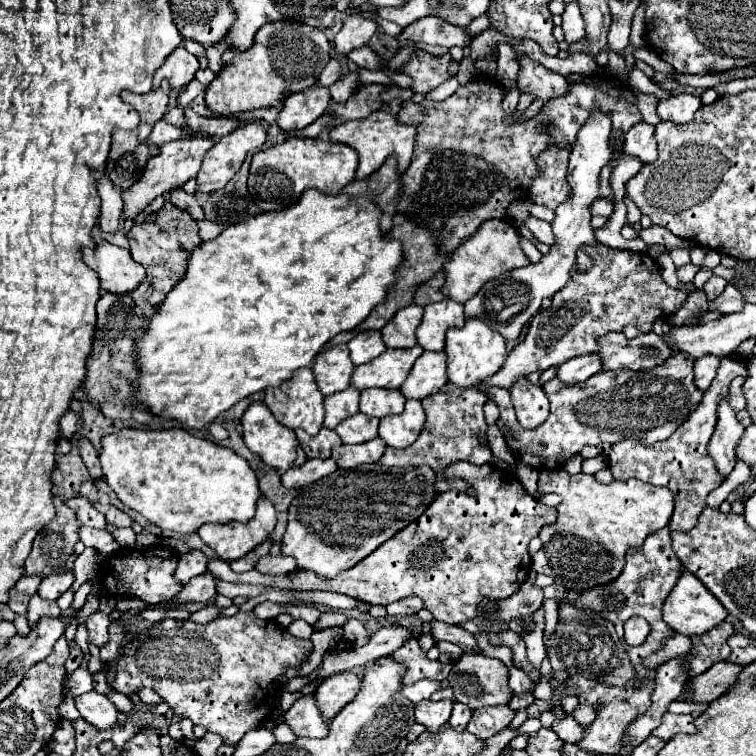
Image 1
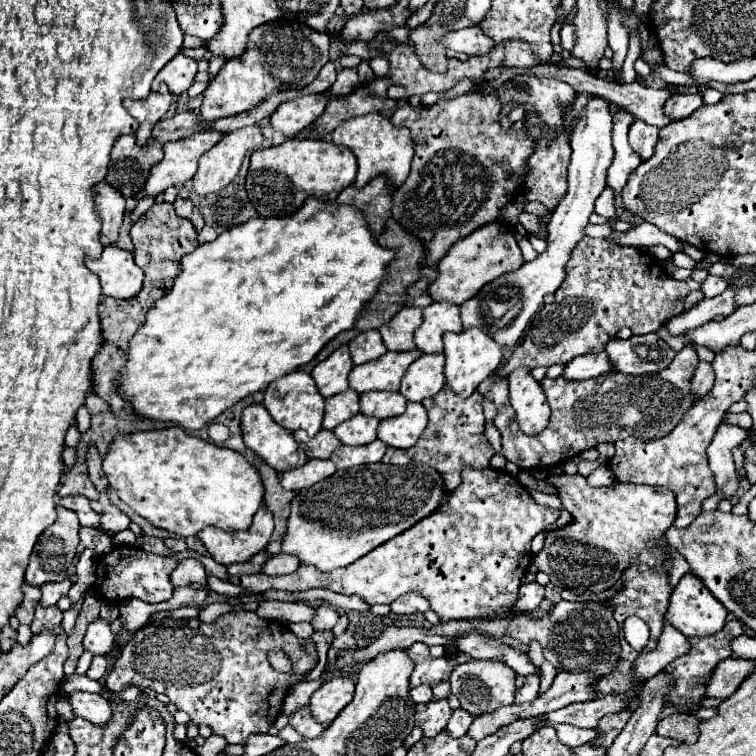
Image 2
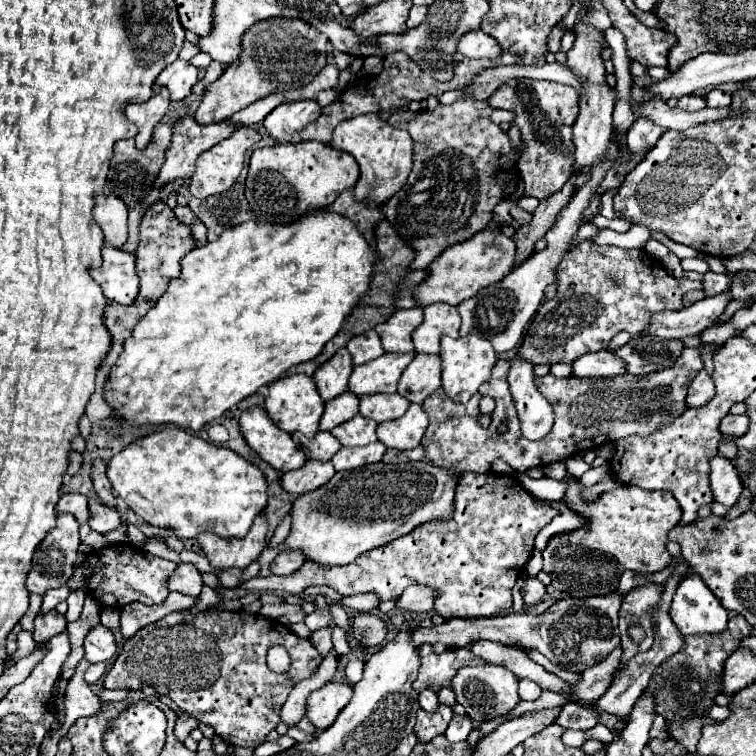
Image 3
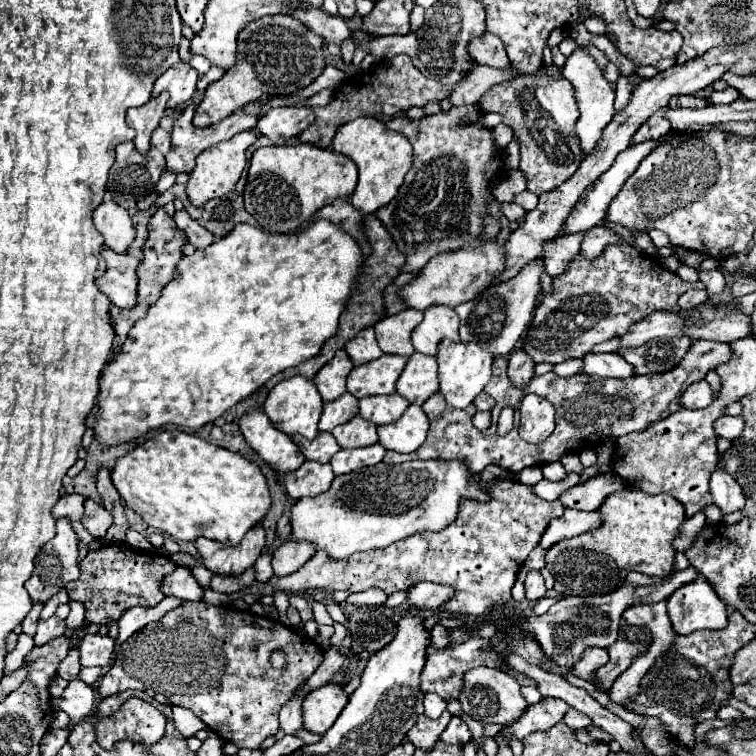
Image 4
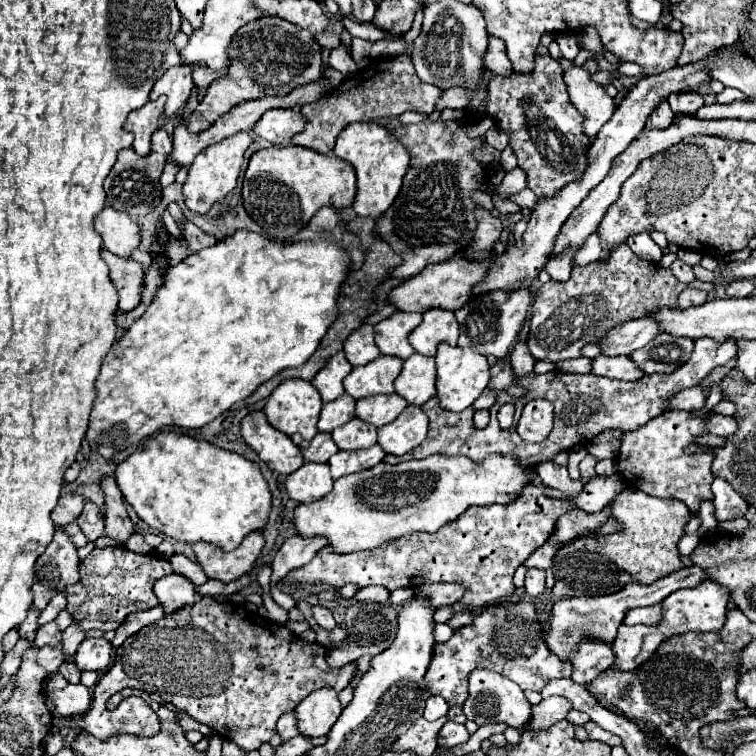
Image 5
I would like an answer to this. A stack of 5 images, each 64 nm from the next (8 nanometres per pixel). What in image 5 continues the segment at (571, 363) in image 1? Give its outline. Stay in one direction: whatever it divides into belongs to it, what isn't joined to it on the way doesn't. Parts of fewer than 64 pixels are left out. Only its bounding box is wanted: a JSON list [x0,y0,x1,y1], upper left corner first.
[592,356,644,380]

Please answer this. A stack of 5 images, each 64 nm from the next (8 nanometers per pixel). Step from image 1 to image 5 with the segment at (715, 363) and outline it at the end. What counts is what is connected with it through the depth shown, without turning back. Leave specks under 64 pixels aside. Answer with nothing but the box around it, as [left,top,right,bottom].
[672,386,706,412]

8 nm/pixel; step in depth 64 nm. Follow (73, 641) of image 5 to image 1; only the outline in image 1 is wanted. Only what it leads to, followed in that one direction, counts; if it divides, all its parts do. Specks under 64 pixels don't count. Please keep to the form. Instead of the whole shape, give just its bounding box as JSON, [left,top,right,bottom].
[72,548,96,590]

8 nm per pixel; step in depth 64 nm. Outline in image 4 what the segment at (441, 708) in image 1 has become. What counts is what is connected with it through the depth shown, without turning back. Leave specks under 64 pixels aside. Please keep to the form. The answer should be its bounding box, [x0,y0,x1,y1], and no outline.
[408,710,452,750]

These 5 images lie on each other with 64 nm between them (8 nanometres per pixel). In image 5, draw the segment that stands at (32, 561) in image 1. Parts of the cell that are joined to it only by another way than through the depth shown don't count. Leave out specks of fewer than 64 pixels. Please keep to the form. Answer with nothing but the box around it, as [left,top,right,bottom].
[32,526,78,610]

